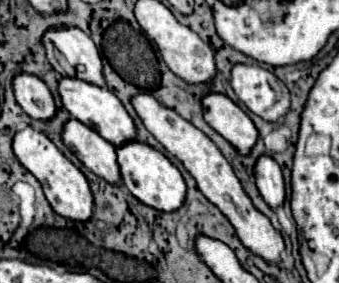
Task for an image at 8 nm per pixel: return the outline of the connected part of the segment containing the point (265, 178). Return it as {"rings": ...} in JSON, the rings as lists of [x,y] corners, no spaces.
{"rings":[[[260,155],[254,165],[254,177],[256,177],[256,187],[262,193],[264,201],[272,209],[280,207],[286,199],[286,187],[280,165],[270,155]]]}

